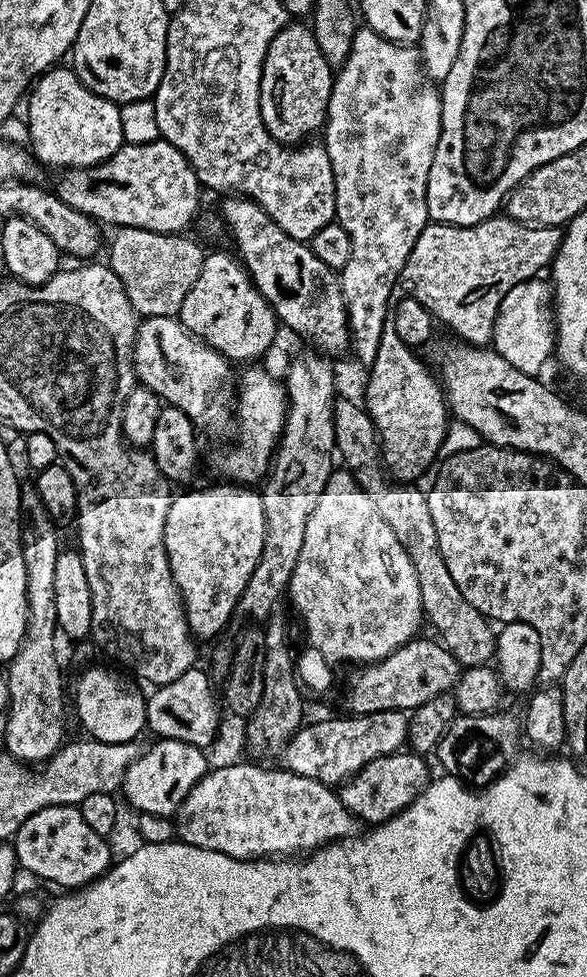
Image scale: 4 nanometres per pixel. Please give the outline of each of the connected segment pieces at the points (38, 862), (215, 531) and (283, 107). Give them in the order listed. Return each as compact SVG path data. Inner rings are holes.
M51 804L30 814L14 837L17 865L40 880L49 880L64 888L60 890L82 888L104 875L114 863L112 848L108 843L105 837L90 830L75 804Z
M223 483L204 488L201 492L173 495L172 505L166 514L164 541L170 570L180 591L180 601L184 604L188 629L201 641L218 635L227 626L228 619L233 619L238 598L242 598L242 590L246 590L246 582L250 582L250 574L254 574L254 566L258 566L262 542L266 538L266 514L261 493L252 486Z
M289 22L280 28L278 34L274 34L274 42L270 42L266 50L260 83L260 117L268 133L285 146L296 146L315 137L312 135L323 129L324 119L328 116L333 79L334 69L326 62L322 50L318 50L318 42L307 23Z

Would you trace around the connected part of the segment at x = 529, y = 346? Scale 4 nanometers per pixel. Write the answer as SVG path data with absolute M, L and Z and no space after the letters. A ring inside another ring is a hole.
M533 278L518 282L502 298L492 331L491 347L495 348L510 366L518 366L526 374L536 376L539 368L554 356L556 347L556 329L554 327L552 290L549 281L544 278Z

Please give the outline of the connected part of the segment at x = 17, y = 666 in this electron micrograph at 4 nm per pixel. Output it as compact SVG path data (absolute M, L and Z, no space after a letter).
M28 482L20 489L20 545L22 566L26 566L26 602L28 621L24 641L16 656L7 665L8 725L4 728L3 747L13 758L25 765L43 765L65 743L64 737L64 676L56 657L56 611L54 610L54 569L62 550L56 533L57 521L42 506L35 483Z

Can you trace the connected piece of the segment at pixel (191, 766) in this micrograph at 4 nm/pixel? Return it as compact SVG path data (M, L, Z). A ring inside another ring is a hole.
M157 739L148 744L135 762L126 770L122 793L136 807L137 813L149 812L169 818L175 817L180 803L190 794L192 787L210 770L205 749L178 742Z

